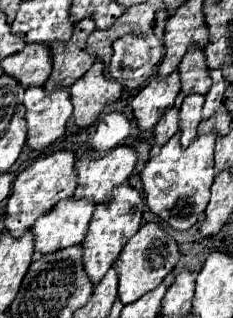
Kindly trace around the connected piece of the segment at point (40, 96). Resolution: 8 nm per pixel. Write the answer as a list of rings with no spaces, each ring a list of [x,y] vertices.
[[[28,88],[24,106],[28,126],[26,144],[32,150],[46,150],[66,132],[66,122],[72,116],[72,102],[66,88],[58,88],[52,94],[46,94],[44,88]]]

